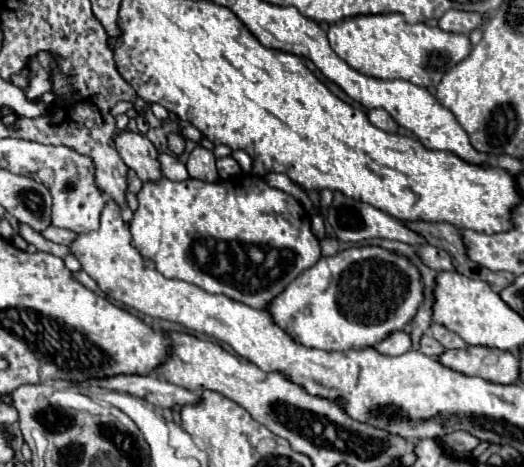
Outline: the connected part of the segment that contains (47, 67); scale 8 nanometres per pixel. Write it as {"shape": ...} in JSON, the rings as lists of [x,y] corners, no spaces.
{"shape":[[[38,54],[36,58],[30,60],[30,86],[26,90],[26,96],[28,100],[38,100],[44,92],[52,90],[52,84],[50,84],[50,72],[54,68],[54,62],[50,62],[48,56],[44,54]]]}

